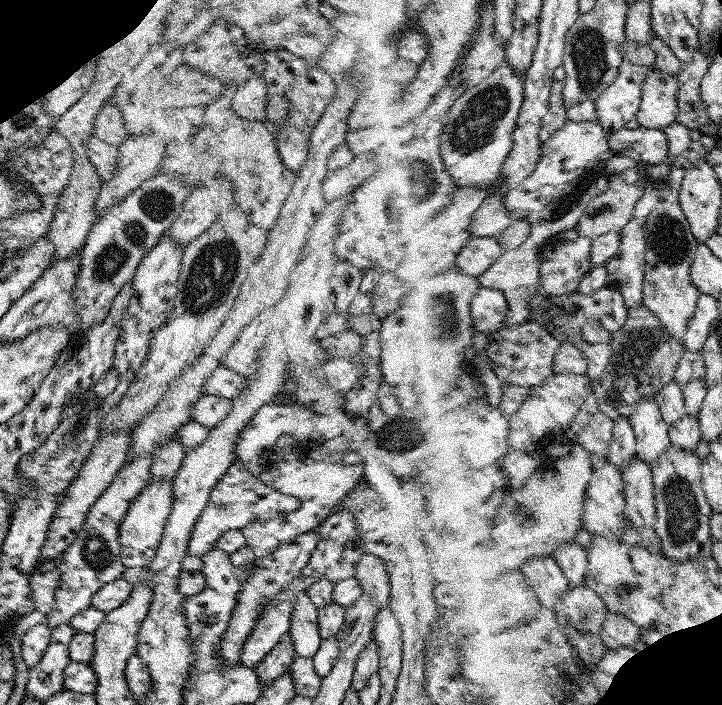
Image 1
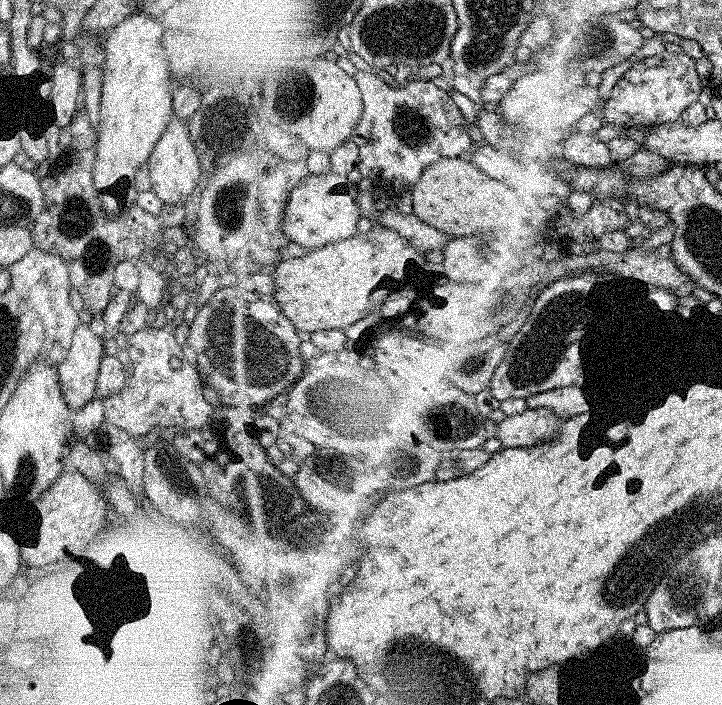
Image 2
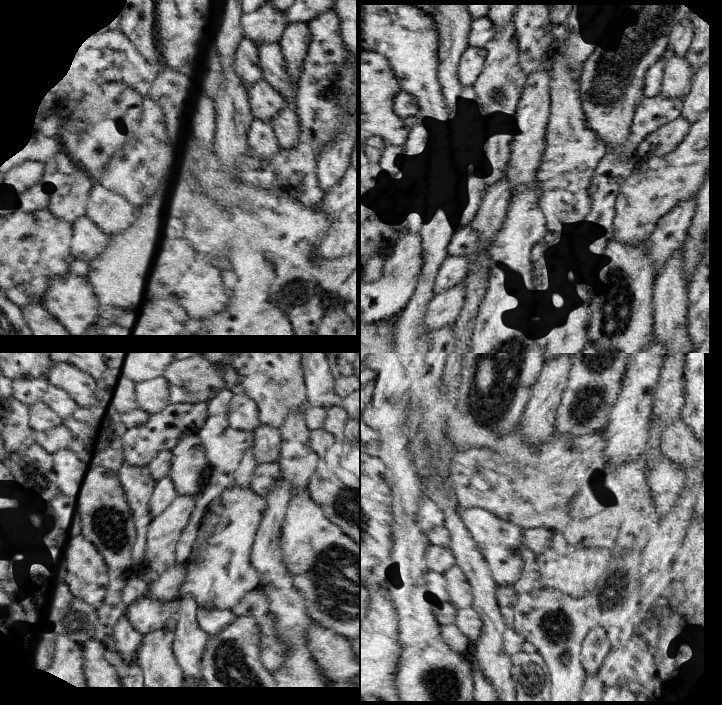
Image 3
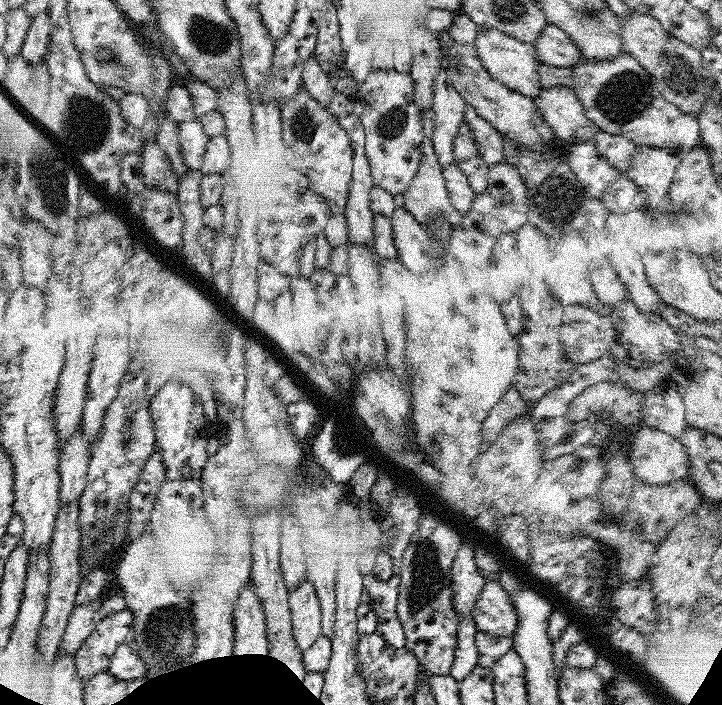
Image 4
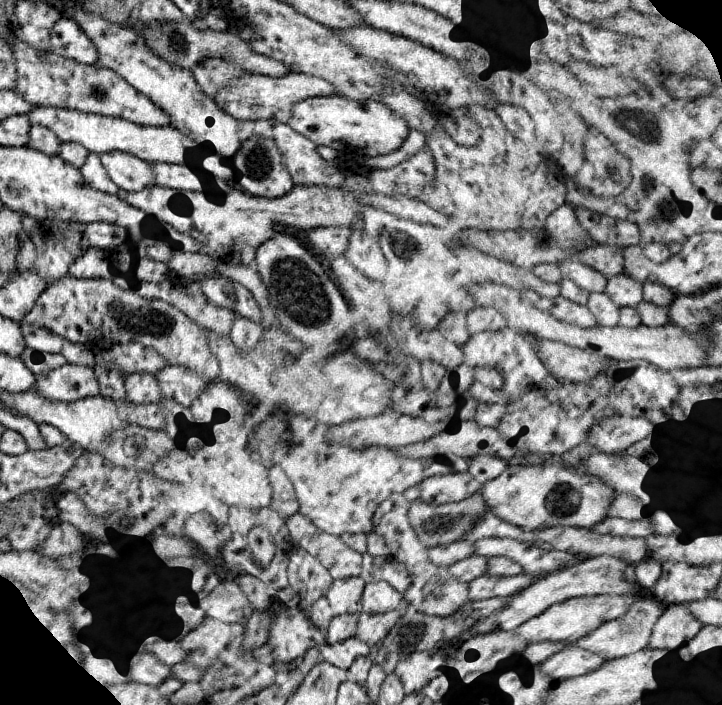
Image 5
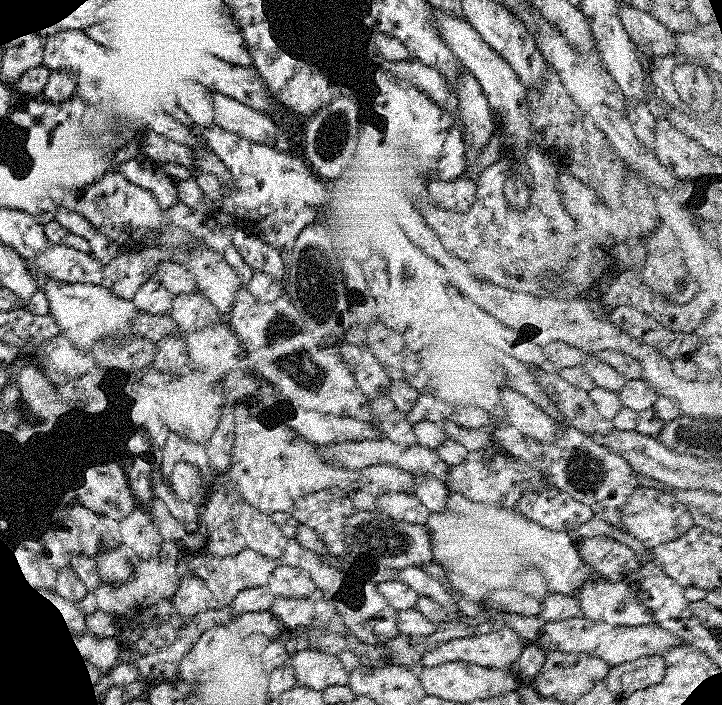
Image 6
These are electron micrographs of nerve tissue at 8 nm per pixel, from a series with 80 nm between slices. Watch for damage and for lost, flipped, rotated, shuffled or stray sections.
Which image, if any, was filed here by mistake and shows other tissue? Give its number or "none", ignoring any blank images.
2

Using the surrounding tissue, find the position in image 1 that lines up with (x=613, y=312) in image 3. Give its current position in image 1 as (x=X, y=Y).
(x=115, y=264)

